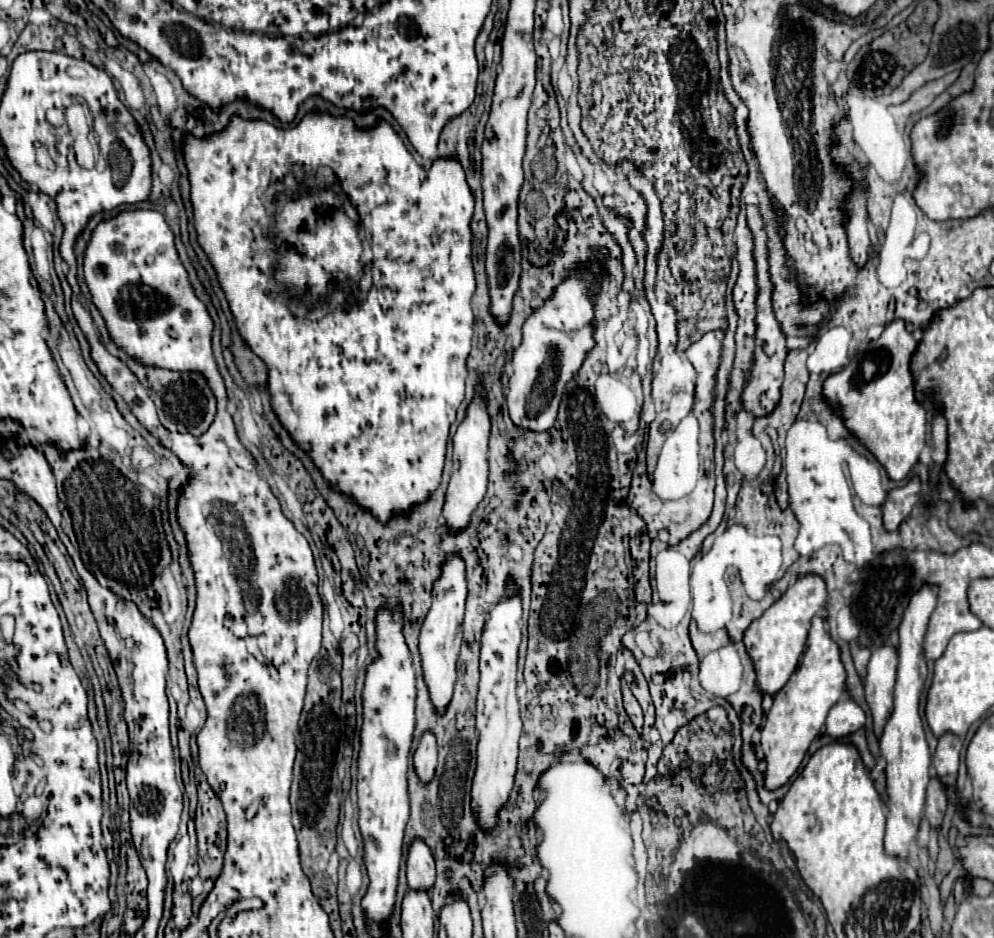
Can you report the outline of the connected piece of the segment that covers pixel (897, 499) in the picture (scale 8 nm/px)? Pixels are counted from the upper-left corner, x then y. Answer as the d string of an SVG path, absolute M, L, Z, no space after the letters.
M913 477L907 485L891 489L887 501L881 505L883 509L883 525L887 531L895 531L903 519L907 519L913 507L921 501L921 481Z

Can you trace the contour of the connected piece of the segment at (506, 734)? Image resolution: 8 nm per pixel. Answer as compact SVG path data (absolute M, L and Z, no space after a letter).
M509 579L505 585L503 599L491 607L481 635L481 655L479 655L479 693L477 693L477 771L473 777L471 805L473 813L479 817L481 827L489 829L497 823L497 809L505 805L513 787L513 775L517 765L517 743L521 735L521 717L517 701L517 653L521 645L521 587Z

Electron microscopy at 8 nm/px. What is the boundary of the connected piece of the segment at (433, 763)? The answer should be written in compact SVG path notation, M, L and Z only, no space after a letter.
M431 731L423 733L419 747L413 755L413 763L415 763L415 771L417 771L419 779L425 783L431 781L435 767L437 767L437 741L435 741L435 735Z

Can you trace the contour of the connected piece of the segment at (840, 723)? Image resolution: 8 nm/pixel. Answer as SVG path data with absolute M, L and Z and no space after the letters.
M841 699L835 703L827 715L827 733L835 739L845 737L849 733L855 733L859 727L865 725L865 711L853 701L853 699Z

